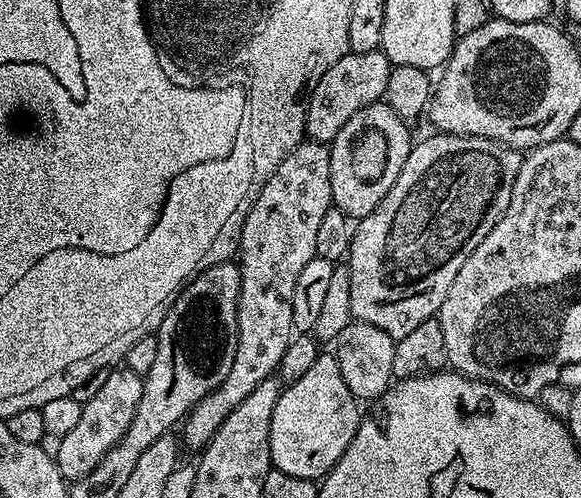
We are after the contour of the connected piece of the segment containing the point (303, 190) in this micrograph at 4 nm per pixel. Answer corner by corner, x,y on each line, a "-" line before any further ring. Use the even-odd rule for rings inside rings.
371,51
370,53
349,53
334,65
330,65
330,69
326,69
326,73
314,85
312,94
308,96
308,108
306,109
306,121
304,122
304,130
307,138
313,139
316,143
308,143
309,141
301,141
301,143
291,151
278,165
278,169
274,169
274,173
266,181
266,185
262,185
262,189
256,193
256,200
252,202
250,213
246,217
246,221
242,225
242,233
240,234
240,246
238,248
238,266
240,268
240,296
238,297
238,313
236,314
236,352
234,353
234,363
230,365
230,373
226,373
226,381
222,381
222,385
218,385
218,389
214,389
205,397
201,403
197,403
182,420
182,428
184,427
184,439
182,435
182,443
188,447
196,447
202,449
214,437
214,433
218,433
218,425
222,425
222,421
226,421
226,417
230,417
230,413
234,409
238,409
238,405
242,405
242,401
246,401
246,397
250,397
250,393
254,393
254,389
258,389
258,385
262,385
262,381
273,378
277,374
280,362
282,361
282,353
286,353
286,349
292,344
294,338
294,328
292,326
292,302
294,301
294,285
298,285
298,273
302,273
302,269
306,269
306,265
311,259
316,258
316,242
318,241
318,224
321,223
322,217
326,217
328,208
332,206
332,190
330,189
330,153
328,152
329,144
334,137
338,137
338,131
342,129
342,125
346,125
346,121
350,121
350,117
354,117
354,113
358,113
358,109
368,107
372,103
379,103
384,98
384,90
386,89
386,81
390,77
392,67
388,59
384,56
383,51

